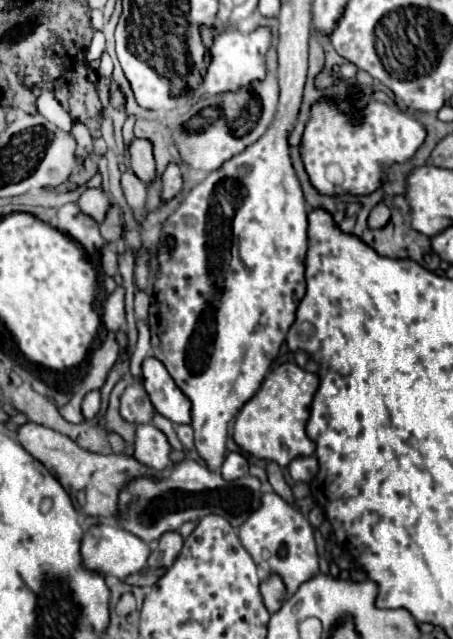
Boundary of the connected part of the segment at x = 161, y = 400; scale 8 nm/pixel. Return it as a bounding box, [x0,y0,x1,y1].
[142,357,190,423]

